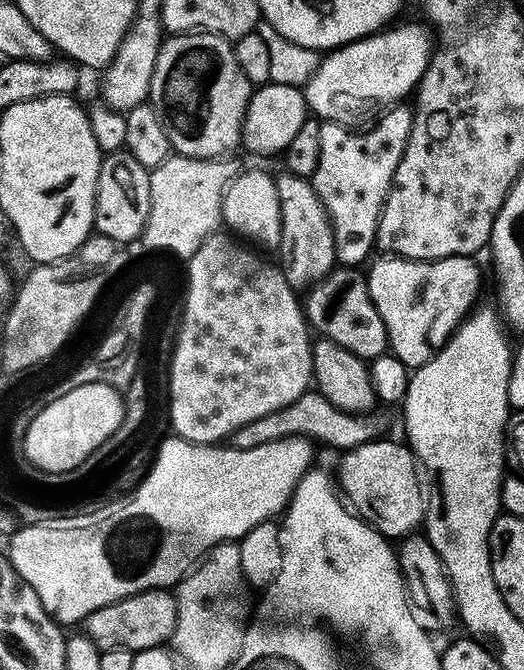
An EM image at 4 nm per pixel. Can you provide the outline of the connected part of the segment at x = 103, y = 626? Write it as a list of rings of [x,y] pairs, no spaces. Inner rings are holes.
[[[151,588],[124,600],[115,600],[89,614],[83,621],[83,631],[101,650],[105,648],[126,648],[135,654],[147,648],[161,647],[171,641],[176,631],[176,598],[171,591]]]

